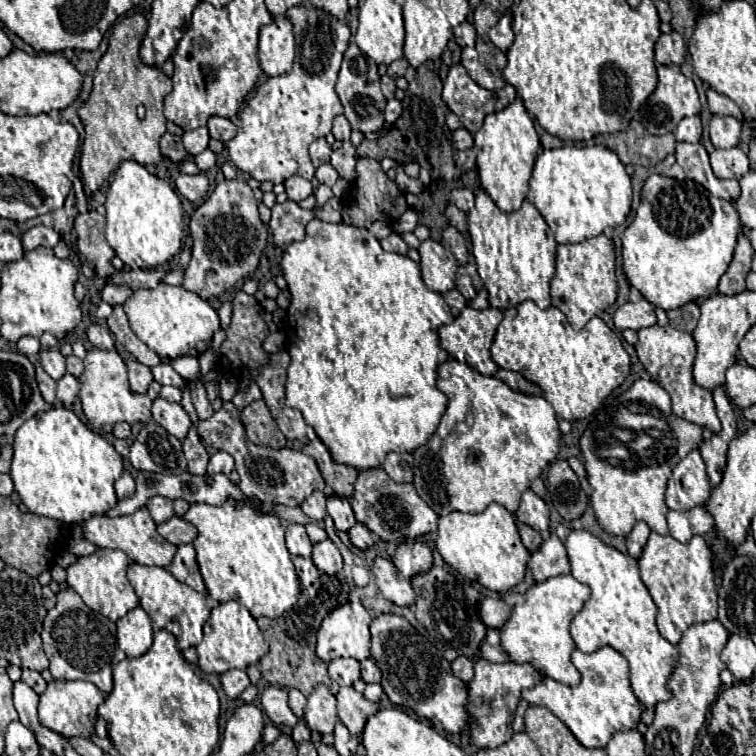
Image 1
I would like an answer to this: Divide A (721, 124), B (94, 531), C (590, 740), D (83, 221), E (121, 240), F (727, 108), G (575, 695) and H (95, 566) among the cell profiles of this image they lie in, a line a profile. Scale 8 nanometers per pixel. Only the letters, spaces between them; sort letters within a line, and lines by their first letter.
A
B
C G
D
E
F
H

